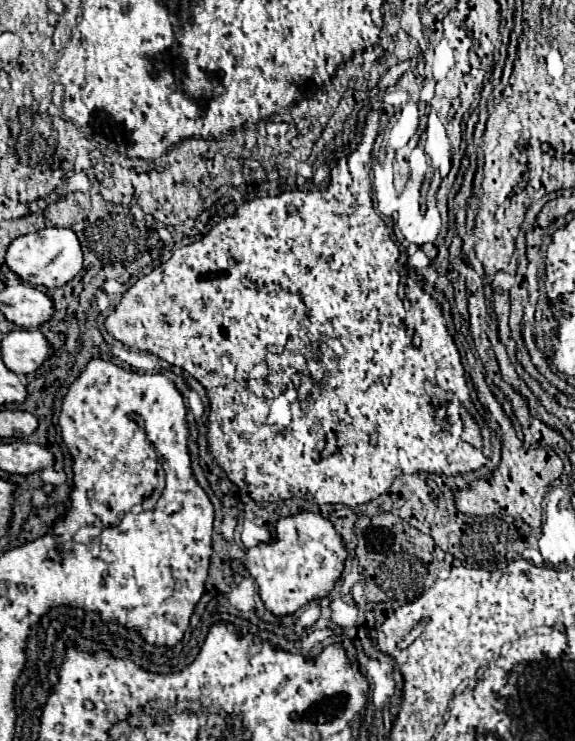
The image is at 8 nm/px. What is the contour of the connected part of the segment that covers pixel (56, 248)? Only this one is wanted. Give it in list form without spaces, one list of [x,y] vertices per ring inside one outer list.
[[[44,228],[44,230],[16,238],[6,252],[6,264],[24,282],[30,282],[34,286],[46,286],[46,288],[58,286],[60,288],[82,270],[82,248],[72,230]]]

